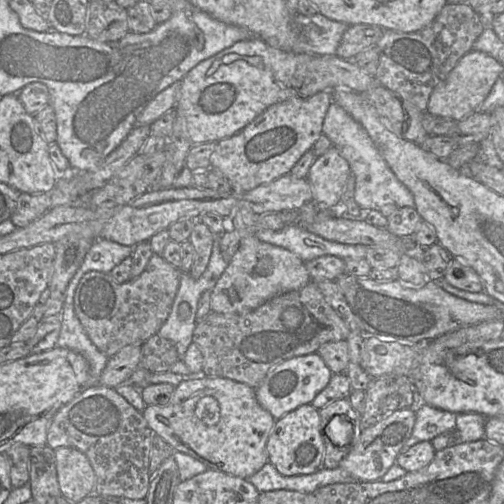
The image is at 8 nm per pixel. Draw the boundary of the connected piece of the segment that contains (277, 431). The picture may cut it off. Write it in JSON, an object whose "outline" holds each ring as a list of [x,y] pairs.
{"outline":[[[303,404],[275,421],[267,442],[269,462],[285,476],[312,474],[323,466],[325,442],[319,410]]]}

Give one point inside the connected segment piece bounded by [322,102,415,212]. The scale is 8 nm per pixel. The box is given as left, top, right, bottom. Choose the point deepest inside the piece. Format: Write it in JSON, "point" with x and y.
{"point":[376,185]}

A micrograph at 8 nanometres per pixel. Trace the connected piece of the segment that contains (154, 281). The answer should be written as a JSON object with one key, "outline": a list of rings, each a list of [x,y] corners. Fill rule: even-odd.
{"outline":[[[157,254],[137,278],[125,283],[117,283],[109,273],[87,272],[75,291],[75,313],[90,340],[111,357],[127,345],[142,345],[159,331],[171,312],[181,275],[179,268]]]}

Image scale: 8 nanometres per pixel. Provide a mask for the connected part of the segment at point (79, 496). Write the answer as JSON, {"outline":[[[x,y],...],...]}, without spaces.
{"outline":[[[58,447],[54,454],[62,496],[76,503],[95,492],[96,475],[83,452],[72,447]]]}

